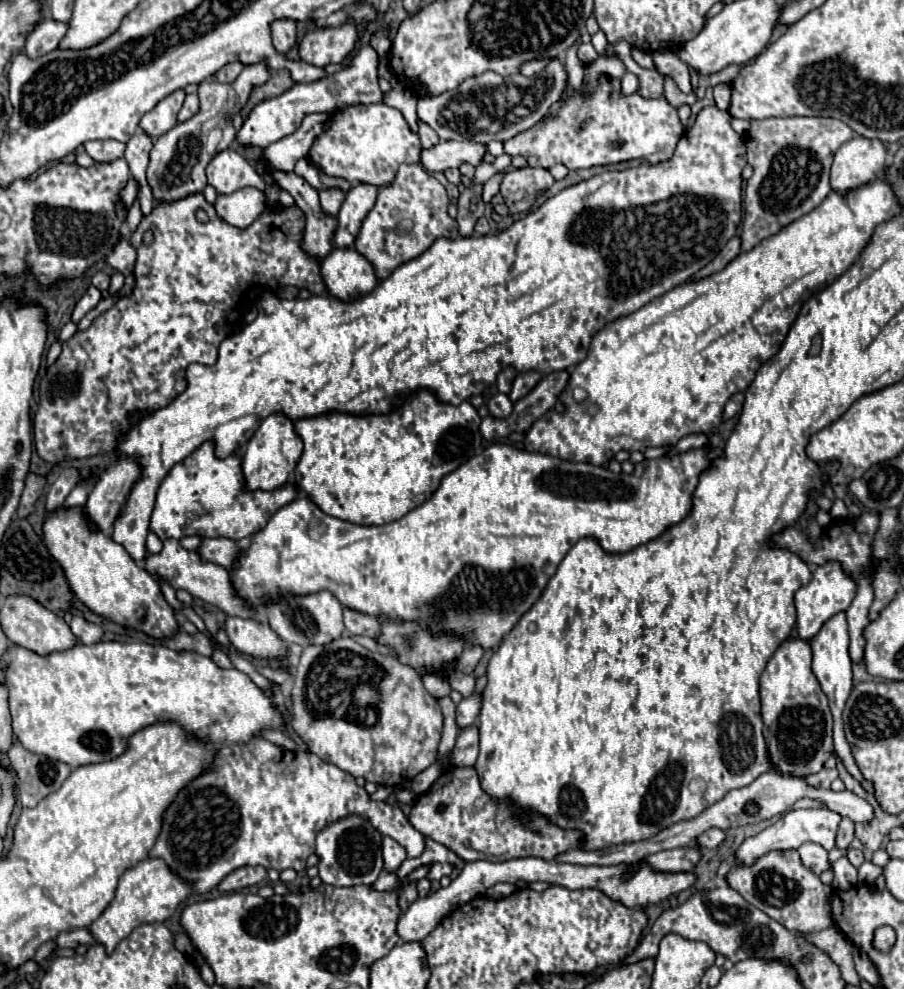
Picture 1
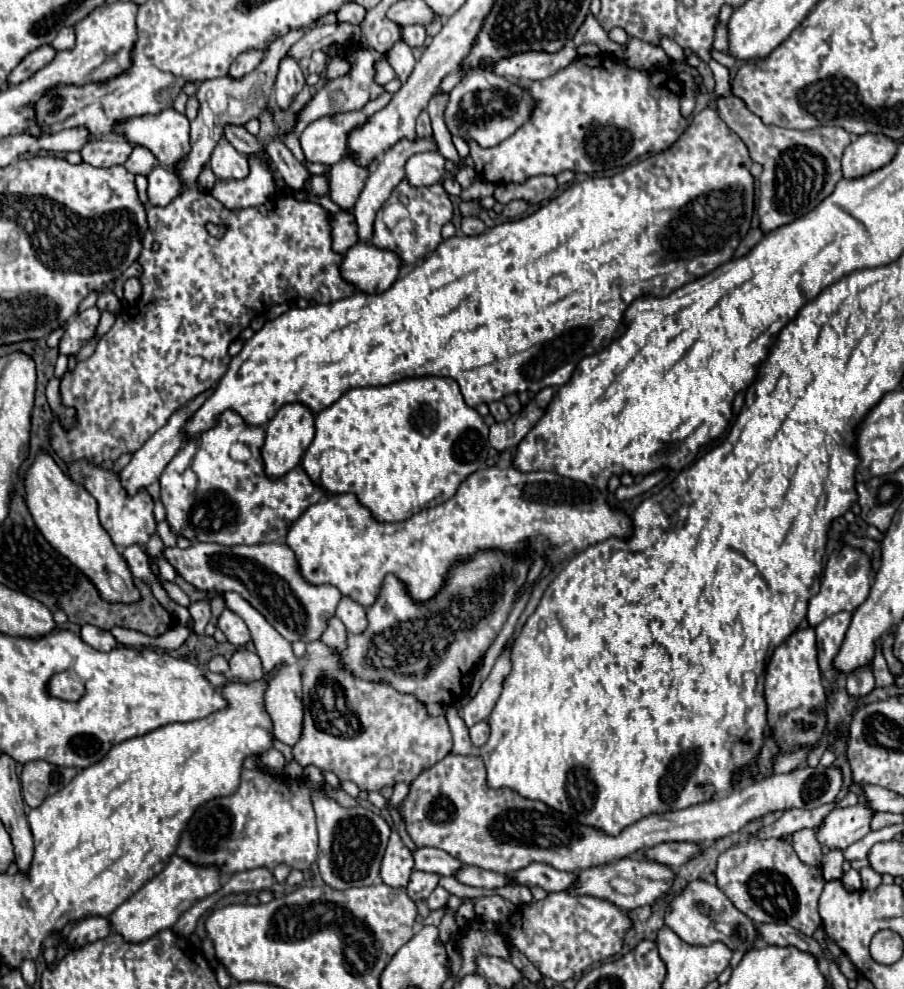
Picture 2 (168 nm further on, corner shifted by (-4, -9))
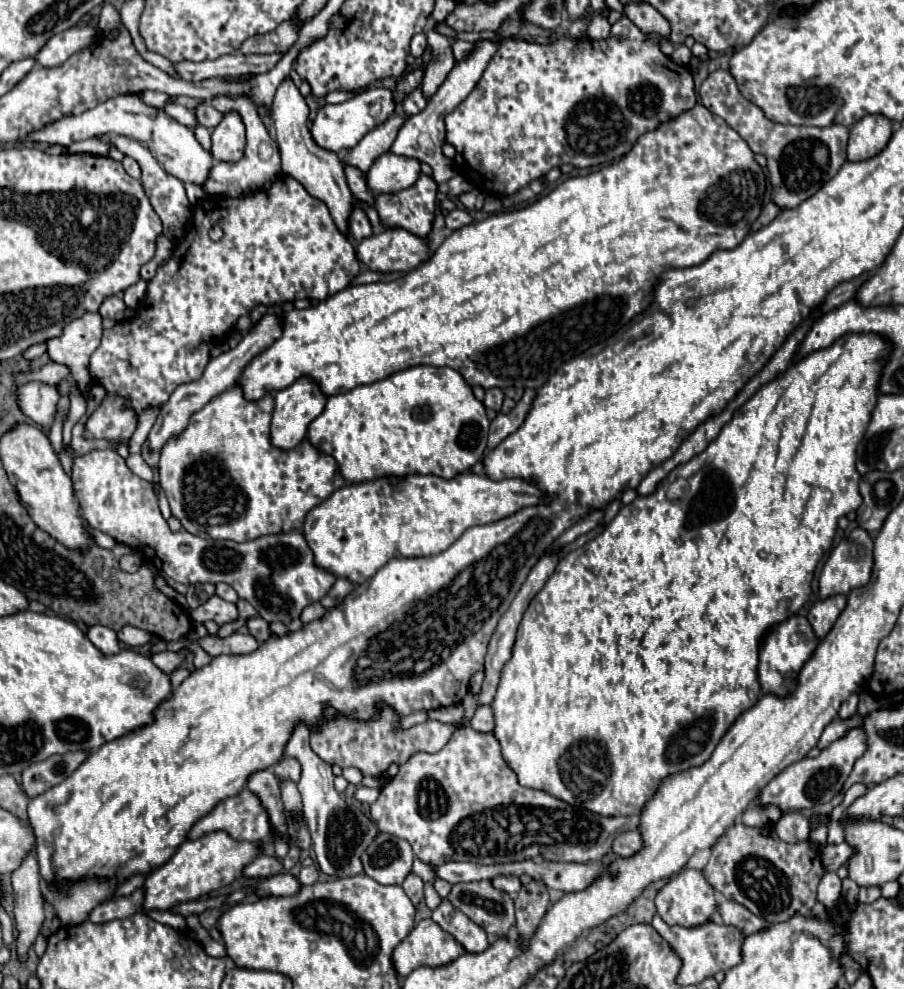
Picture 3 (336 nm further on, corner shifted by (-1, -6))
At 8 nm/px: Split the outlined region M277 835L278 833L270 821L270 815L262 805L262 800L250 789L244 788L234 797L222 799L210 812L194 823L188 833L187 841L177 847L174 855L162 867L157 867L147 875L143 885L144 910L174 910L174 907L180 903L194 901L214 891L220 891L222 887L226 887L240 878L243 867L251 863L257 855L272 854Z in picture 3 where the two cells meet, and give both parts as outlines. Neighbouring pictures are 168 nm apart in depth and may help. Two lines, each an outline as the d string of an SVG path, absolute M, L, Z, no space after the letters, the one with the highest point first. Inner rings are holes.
M244 788L240 793L234 797L222 799L210 812L204 817L198 819L191 827L188 833L187 840L200 839L204 835L209 835L212 832L224 831L230 835L235 841L249 841L258 848L259 854L272 854L274 840L276 840L276 833L268 811L262 805L262 800L252 793L250 789Z
M224 831L184 841L162 867L157 867L147 875L143 885L144 910L174 910L180 903L194 901L214 891L220 891L222 887L240 878L243 867L251 863L257 855L259 851L256 845L249 841L235 841Z

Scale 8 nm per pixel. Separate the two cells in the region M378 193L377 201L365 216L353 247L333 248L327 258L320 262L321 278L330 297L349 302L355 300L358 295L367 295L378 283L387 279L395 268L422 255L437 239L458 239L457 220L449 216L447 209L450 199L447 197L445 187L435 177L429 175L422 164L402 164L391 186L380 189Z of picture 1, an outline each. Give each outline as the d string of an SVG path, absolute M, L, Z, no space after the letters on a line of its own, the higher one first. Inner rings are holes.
M402 164L391 186L380 189L378 193L353 247L371 263L379 282L387 279L395 268L422 255L437 239L458 239L457 220L449 216L450 199L445 187L429 175L422 164Z
M333 248L326 259L320 262L320 272L326 292L330 297L340 301L349 302L355 300L358 295L369 293L378 283L373 266L355 248Z

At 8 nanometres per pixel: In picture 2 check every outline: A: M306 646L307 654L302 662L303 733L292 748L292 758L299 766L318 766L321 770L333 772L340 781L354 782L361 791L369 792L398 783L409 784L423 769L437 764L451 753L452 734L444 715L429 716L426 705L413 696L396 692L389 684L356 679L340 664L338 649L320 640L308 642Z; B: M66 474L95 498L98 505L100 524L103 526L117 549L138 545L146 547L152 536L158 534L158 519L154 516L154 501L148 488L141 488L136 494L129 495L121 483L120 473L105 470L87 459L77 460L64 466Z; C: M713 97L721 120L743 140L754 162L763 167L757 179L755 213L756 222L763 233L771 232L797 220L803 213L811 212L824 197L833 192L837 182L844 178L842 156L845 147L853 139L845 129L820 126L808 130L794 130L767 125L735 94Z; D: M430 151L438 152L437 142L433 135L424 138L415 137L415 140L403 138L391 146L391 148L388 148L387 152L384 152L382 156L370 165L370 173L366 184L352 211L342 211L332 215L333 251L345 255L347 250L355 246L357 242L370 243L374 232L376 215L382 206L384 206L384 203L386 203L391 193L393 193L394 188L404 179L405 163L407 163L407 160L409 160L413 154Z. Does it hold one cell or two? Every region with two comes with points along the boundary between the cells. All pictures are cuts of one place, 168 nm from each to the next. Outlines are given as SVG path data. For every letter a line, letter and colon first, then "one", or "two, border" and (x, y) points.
A: one
B: one
C: one
D: two, border (352, 211), (357, 226), (357, 235), (360, 240)

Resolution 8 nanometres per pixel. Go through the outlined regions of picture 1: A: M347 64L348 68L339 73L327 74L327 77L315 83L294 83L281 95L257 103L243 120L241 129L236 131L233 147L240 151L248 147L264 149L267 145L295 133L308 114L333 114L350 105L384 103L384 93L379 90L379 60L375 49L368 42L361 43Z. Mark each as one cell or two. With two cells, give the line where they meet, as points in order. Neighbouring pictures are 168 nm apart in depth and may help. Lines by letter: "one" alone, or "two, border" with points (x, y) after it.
A: one

